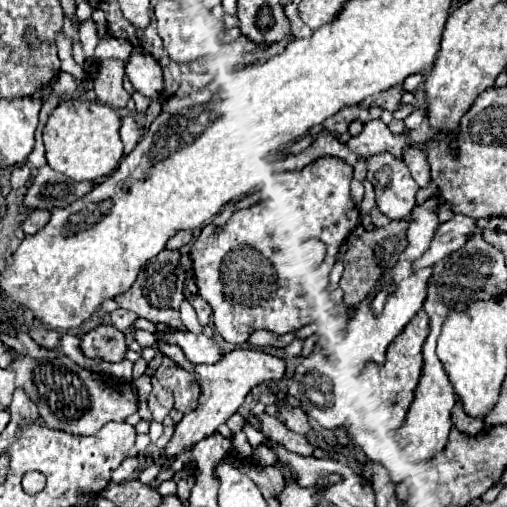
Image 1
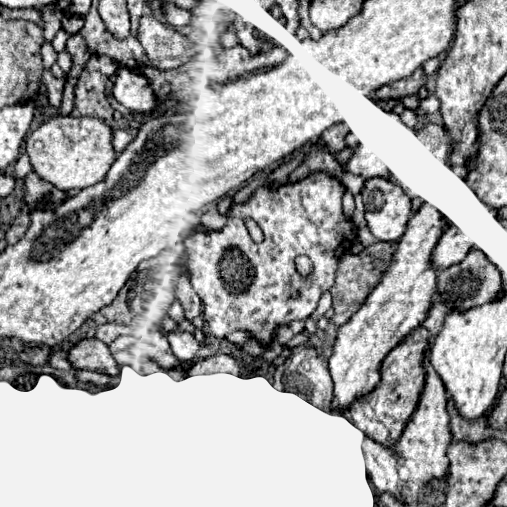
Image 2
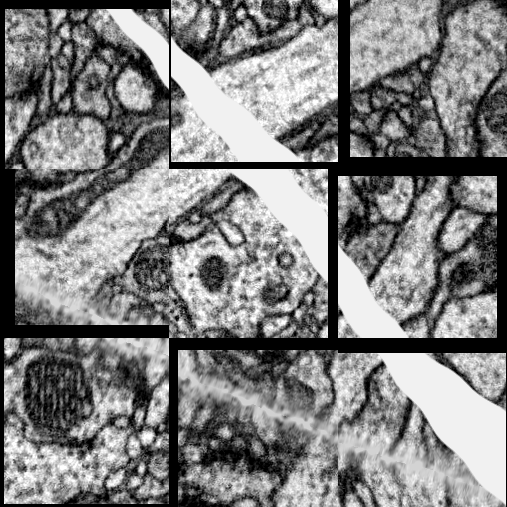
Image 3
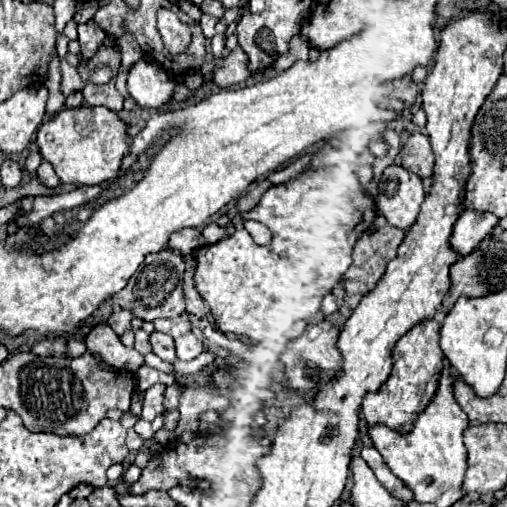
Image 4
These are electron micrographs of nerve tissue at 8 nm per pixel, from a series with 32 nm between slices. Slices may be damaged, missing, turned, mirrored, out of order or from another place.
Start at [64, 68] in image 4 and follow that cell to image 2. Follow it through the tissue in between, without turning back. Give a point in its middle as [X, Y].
[55, 87]

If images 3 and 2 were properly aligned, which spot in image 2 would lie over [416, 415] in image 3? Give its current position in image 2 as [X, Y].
[435, 391]

